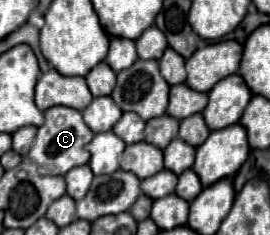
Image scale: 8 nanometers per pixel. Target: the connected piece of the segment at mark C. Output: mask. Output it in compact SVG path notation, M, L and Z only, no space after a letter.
M53 106L45 112L45 122L35 136L35 142L29 150L29 158L37 164L41 176L65 176L71 168L89 162L91 154L87 150L87 144L91 142L91 138L93 134L91 130L87 130L87 124L83 122L79 110L67 106Z

